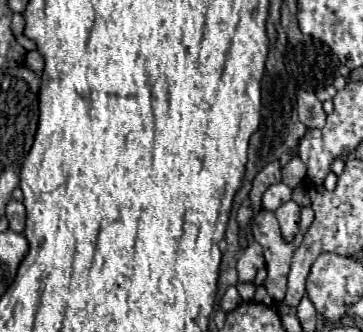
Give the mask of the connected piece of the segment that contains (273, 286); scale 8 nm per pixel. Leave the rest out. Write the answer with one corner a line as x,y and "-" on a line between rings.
302,207
300,211
300,231
294,235
292,241
284,241
278,221
274,217
272,211
262,209
252,221
252,237
262,245
264,249
264,257
266,257
266,269
268,269
268,277
264,281
264,287
268,289
268,293
276,299
282,301
286,295
286,283
288,283
288,271
290,271
290,259
292,253
298,249
298,245
302,243
302,235
304,231
310,227
314,213
310,207

